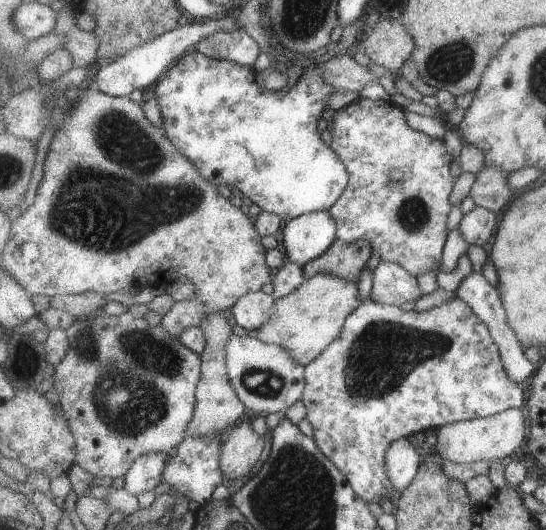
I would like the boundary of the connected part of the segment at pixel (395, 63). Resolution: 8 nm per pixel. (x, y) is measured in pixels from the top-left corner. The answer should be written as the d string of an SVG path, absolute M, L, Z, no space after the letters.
M403 19L379 20L365 35L365 52L373 63L393 74L400 73L404 62L412 58L416 43L404 29Z

